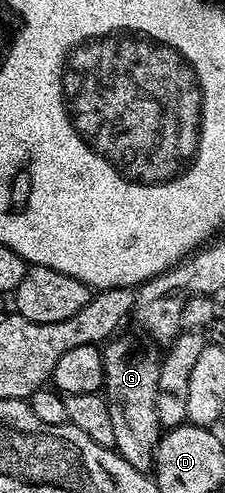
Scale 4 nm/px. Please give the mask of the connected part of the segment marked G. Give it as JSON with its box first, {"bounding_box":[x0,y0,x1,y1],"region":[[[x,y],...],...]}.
{"bounding_box":[101,334,163,473],"region":[[[140,334],[120,335],[110,338],[101,353],[105,374],[103,395],[109,400],[117,454],[127,461],[127,465],[149,473],[153,471],[157,446],[163,434],[156,412],[156,391],[163,355],[160,350],[156,351],[158,348],[148,338]]]}

